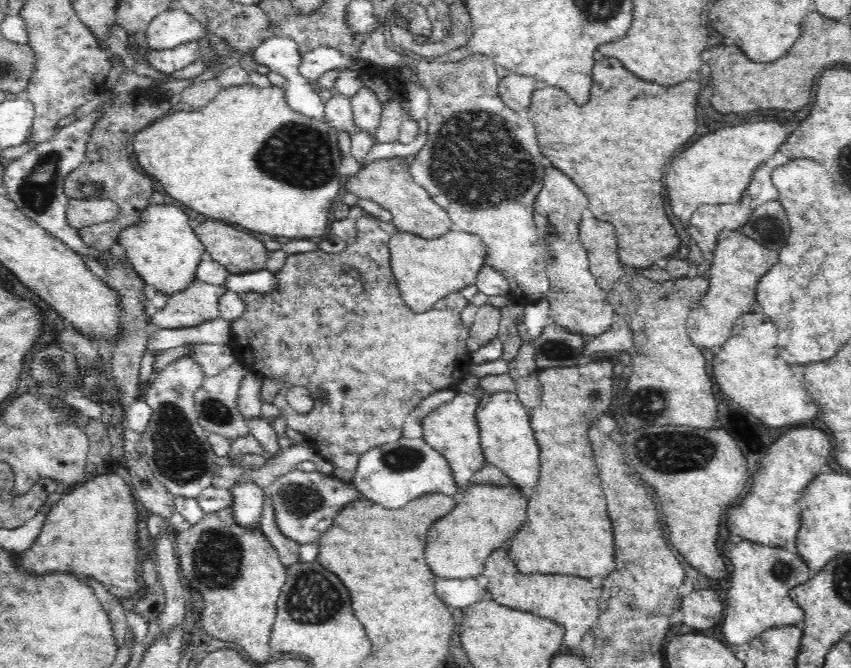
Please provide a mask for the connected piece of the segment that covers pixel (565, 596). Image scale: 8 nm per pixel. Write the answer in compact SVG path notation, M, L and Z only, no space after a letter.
M497 548L488 556L483 574L488 577L487 589L498 604L562 624L565 628L563 642L570 649L579 646L584 634L598 620L598 598L594 596L594 586L584 577L560 573L522 573L502 548Z

